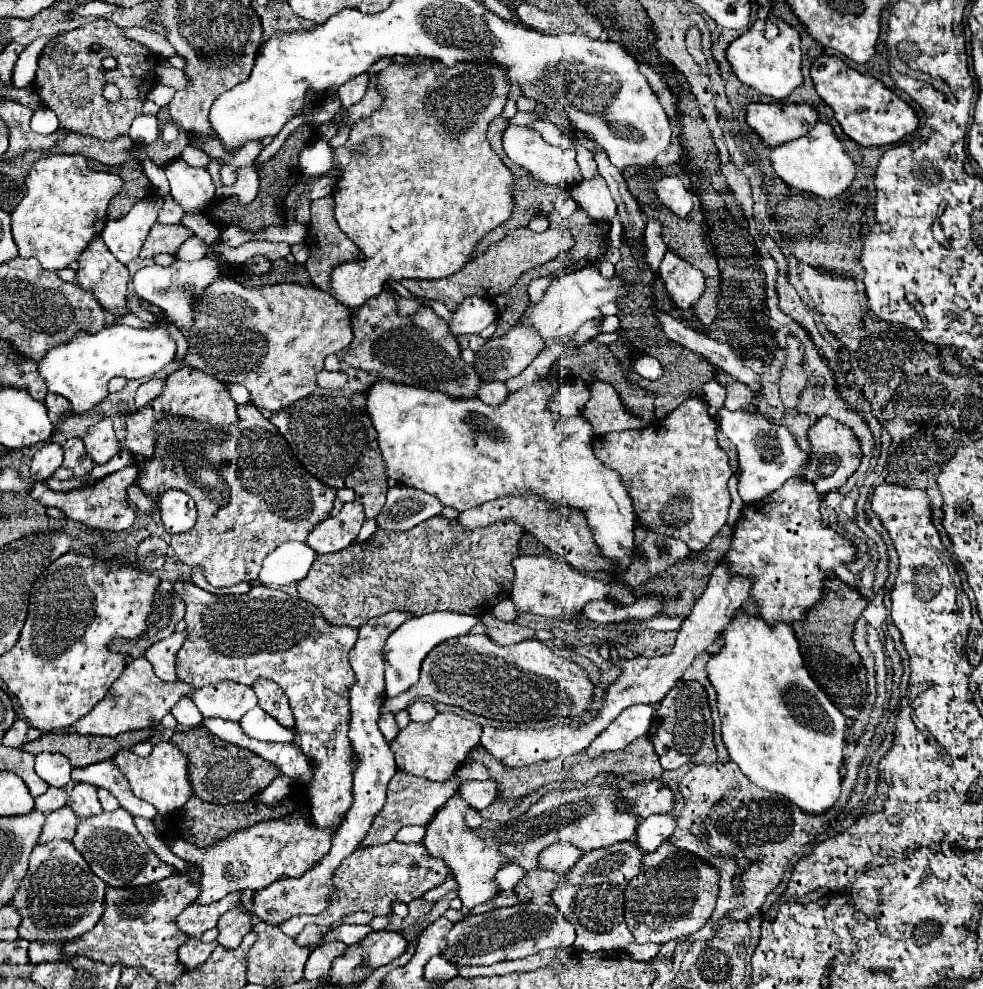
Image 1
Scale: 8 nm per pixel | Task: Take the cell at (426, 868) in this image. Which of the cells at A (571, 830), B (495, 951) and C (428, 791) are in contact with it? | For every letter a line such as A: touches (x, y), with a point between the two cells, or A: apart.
A: touches (436, 857)
B: apart
C: touches (378, 844)

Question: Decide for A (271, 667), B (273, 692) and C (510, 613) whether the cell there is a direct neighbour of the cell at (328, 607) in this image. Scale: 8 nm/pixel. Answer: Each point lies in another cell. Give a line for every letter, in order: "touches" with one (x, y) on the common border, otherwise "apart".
A: touches (323, 616)
B: apart
C: touches (499, 602)

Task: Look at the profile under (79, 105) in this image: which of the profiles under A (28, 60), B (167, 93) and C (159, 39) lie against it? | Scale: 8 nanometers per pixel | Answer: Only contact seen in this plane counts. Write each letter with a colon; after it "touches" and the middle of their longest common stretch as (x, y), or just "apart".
A: touches (39, 57)
B: touches (149, 91)
C: touches (140, 43)

